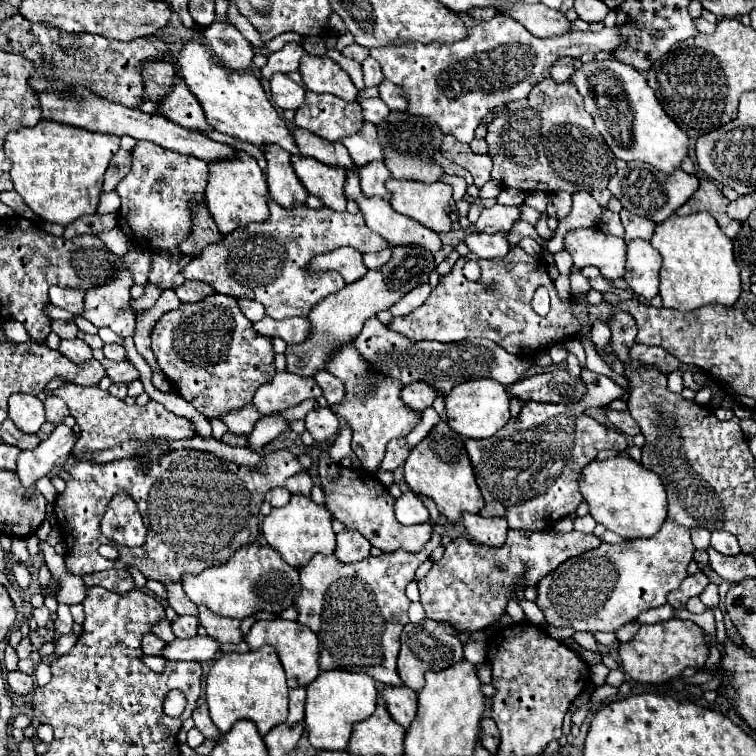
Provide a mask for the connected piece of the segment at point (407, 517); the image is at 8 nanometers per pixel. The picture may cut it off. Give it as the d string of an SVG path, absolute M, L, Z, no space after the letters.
M406 490L394 504L394 512L400 524L422 524L428 522L428 510L422 504L418 496L414 496L410 490Z

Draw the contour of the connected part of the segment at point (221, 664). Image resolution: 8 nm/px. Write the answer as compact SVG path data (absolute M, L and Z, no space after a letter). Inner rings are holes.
M262 646L246 654L222 654L222 658L212 664L206 678L206 702L212 722L222 734L238 720L252 720L260 736L266 736L288 716L288 686L276 650L272 650L272 646Z

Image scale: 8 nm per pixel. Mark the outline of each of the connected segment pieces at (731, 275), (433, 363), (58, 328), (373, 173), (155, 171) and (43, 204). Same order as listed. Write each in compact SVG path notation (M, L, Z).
M672 214L668 220L656 226L656 232L652 236L652 246L662 254L662 270L660 270L660 296L664 308L674 308L680 312L690 312L698 308L698 302L736 302L742 290L740 284L740 270L734 262L732 252L732 240L716 226L716 220L712 214L690 214L690 216L678 216Z
M370 318L364 324L364 330L354 340L354 344L358 352L364 356L364 360L368 360L384 376L396 378L404 386L410 382L424 380L444 394L448 394L460 382L468 382L476 378L492 378L500 382L502 386L510 386L518 382L520 378L524 378L524 374L532 366L530 358L508 354L506 350L502 350L502 346L486 338L470 338L470 340L452 342L452 344L442 344L434 340L410 342L402 334L386 328L378 318Z
M54 320L52 322L52 332L58 334L62 340L70 340L70 338L76 338L78 334L78 328L74 322L62 322L62 320Z
M370 162L368 166L358 168L360 172L360 186L366 196L380 196L384 200L390 200L390 192L386 190L386 180L392 176L384 162Z
M140 140L132 150L132 170L116 186L116 194L122 200L118 226L136 248L150 252L166 250L174 260L178 260L178 244L188 238L192 228L192 212L188 206L204 200L206 180L208 166L204 160L176 154L148 140Z
M40 120L34 128L20 128L16 132L6 134L4 152L12 162L10 178L14 182L14 190L22 196L26 206L38 214L42 220L56 222L62 226L72 224L82 214L94 214L100 202L102 178L108 168L112 154L120 150L120 138L114 134L92 134L88 130L76 130L76 126L60 126L58 122Z

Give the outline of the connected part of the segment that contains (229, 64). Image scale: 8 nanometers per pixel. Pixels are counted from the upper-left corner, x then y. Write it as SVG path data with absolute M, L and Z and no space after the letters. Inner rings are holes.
M216 20L204 30L204 40L206 46L230 70L246 70L254 58L250 42L230 22Z

